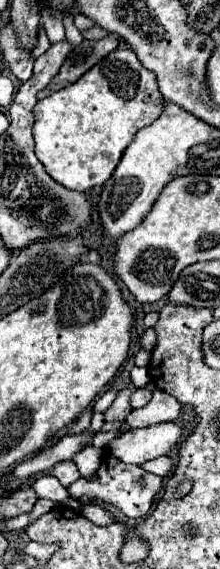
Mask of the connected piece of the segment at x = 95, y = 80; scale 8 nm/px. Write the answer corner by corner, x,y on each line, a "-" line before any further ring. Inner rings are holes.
115,49
73,85
33,107
35,153
47,173
73,191
103,185
115,171
135,133
161,115
155,75
129,49

